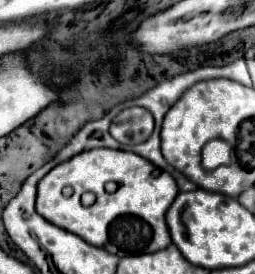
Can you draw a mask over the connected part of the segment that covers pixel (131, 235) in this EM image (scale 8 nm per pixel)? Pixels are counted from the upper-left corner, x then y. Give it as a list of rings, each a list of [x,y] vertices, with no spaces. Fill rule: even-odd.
[[[96,148],[76,154],[74,158],[54,166],[38,182],[36,212],[48,222],[80,236],[92,246],[106,248],[116,256],[124,254],[150,254],[170,246],[170,232],[166,226],[166,210],[178,196],[178,186],[174,178],[156,168],[142,156],[126,150]],[[114,180],[118,190],[108,194],[104,184]],[[64,190],[72,190],[70,194]],[[84,192],[94,192],[96,202],[92,206],[82,206],[80,198]]]

